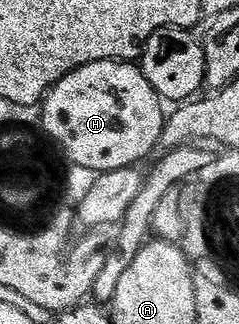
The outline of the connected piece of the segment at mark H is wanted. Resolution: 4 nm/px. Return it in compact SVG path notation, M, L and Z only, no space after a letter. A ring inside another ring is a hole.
M117 59L96 61L68 73L60 81L58 90L54 91L50 101L44 105L44 121L40 127L51 144L60 142L66 147L75 168L83 167L91 173L120 170L141 164L141 159L152 154L159 146L162 127L167 121L162 106L162 96L156 93L156 89L152 89L141 66Z

